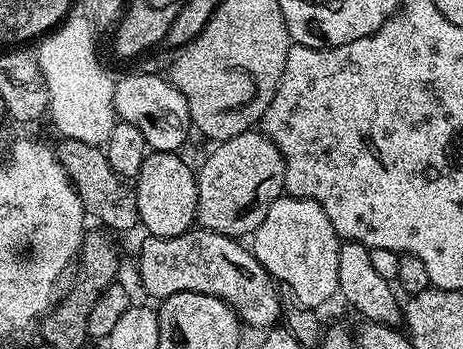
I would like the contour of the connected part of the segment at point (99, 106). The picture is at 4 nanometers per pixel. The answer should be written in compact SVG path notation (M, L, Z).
M81 16L73 18L73 22L62 21L40 43L40 45L42 44L41 50L36 51L36 56L41 65L49 93L47 114L48 117L53 117L53 126L58 130L58 135L61 138L79 140L83 144L101 146L111 136L111 128L115 124L113 113L113 87L115 82L114 79L109 79L108 72L101 67L101 62L97 59L97 38L93 35L93 31L95 31L94 24L89 20L83 20Z

